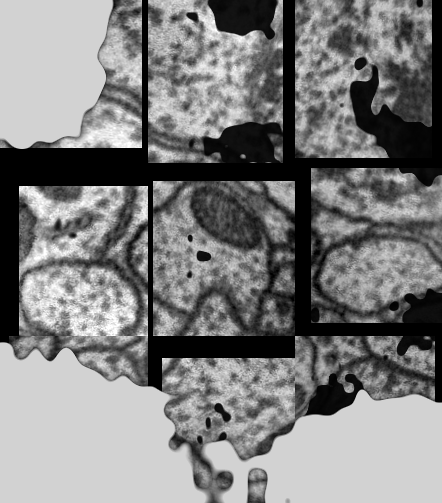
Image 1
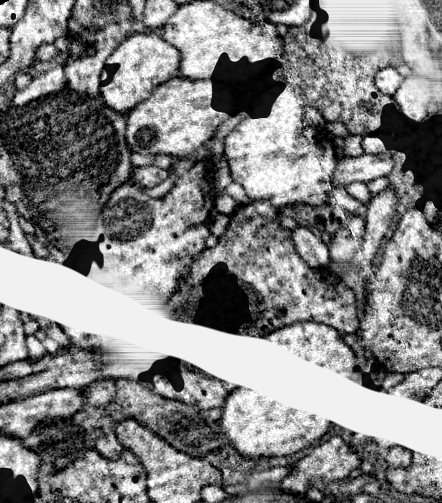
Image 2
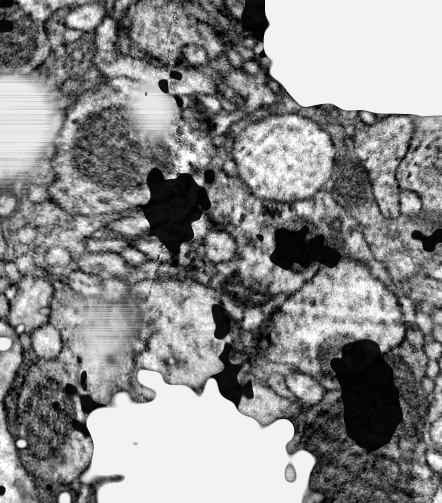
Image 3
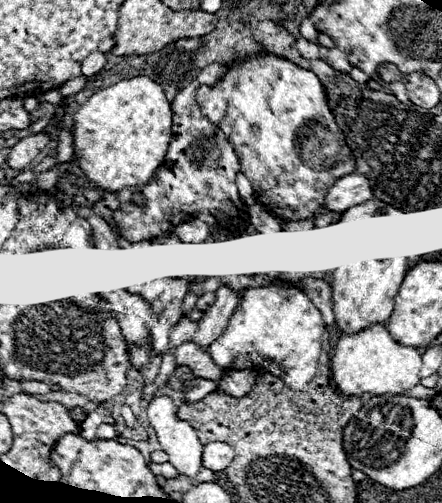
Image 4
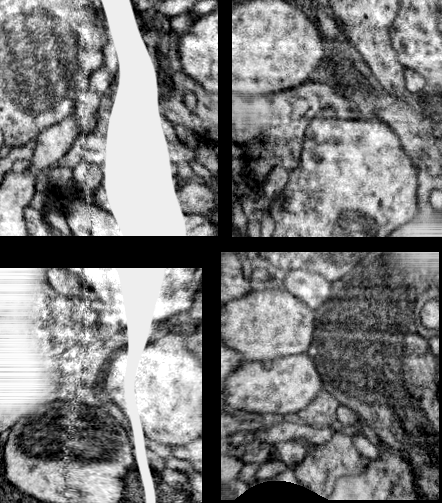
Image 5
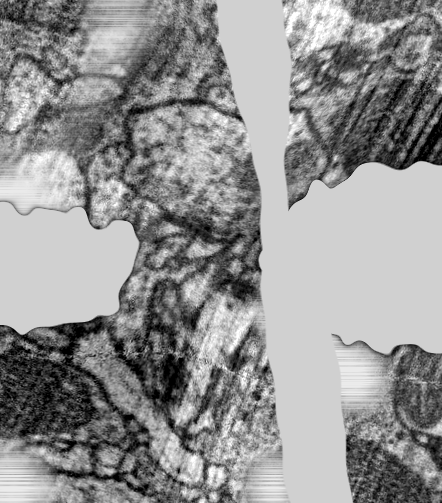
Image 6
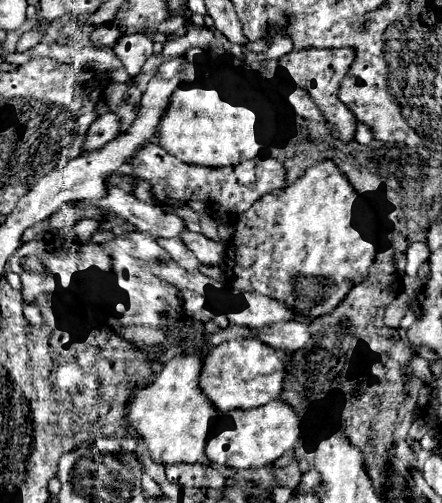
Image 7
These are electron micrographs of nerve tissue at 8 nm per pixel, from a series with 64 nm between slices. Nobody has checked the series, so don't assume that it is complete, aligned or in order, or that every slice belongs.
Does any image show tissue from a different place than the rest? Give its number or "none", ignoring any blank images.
1

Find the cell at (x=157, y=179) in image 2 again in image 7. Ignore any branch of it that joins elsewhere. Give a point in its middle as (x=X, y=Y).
(x=292, y=336)

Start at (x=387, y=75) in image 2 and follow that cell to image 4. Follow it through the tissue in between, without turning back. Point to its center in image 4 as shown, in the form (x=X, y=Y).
(x=217, y=456)

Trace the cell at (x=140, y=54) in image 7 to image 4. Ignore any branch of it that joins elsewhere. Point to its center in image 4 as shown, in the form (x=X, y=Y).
(x=19, y=157)

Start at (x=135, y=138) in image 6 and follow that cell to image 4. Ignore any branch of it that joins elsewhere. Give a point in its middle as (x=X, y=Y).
(x=276, y=119)

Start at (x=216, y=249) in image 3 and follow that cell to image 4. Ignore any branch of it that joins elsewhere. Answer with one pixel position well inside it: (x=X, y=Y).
(x=194, y=232)

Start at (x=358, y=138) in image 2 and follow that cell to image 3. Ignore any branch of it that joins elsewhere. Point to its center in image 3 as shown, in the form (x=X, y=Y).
(x=116, y=291)

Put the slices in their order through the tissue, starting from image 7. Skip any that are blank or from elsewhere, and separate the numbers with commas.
7, 6, 5, 4, 3, 2

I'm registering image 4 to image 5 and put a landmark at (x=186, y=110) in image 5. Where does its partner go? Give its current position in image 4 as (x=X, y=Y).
(x=148, y=215)

